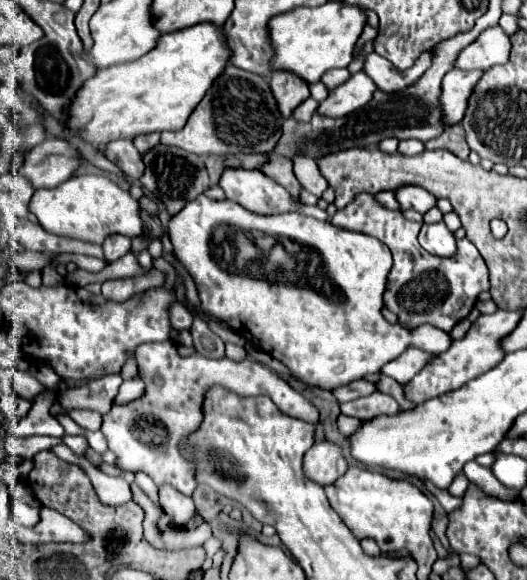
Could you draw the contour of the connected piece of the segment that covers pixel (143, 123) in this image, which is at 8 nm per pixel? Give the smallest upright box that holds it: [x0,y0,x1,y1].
[64,23,230,151]

